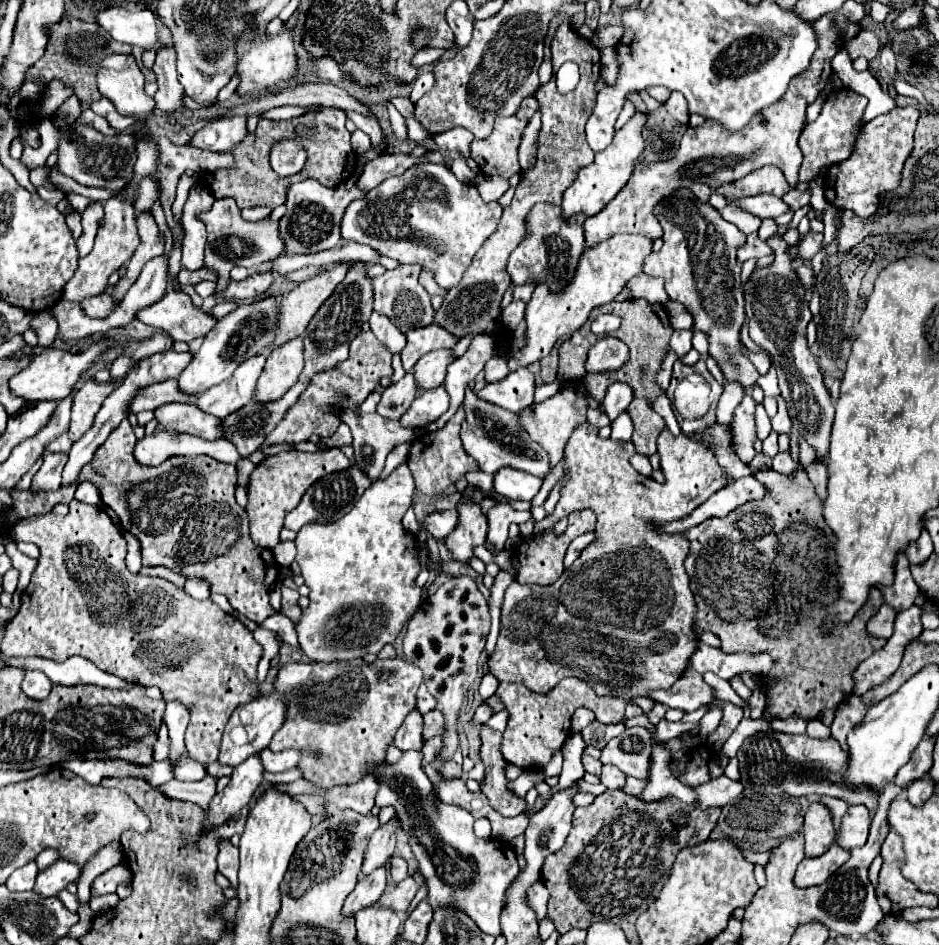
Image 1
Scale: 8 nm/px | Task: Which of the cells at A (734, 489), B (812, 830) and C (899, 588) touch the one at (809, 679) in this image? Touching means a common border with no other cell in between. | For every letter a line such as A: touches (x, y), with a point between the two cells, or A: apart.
A: touches (708, 518)
B: apart
C: touches (880, 595)

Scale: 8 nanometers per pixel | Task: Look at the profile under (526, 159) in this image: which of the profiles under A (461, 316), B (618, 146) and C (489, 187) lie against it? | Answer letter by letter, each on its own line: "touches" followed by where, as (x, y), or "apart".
A: touches (536, 141)
B: apart
C: apart

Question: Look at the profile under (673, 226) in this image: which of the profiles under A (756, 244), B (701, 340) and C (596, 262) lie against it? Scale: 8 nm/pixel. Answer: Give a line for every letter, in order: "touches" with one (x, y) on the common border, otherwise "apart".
A: touches (739, 248)
B: touches (708, 339)
C: touches (644, 261)

